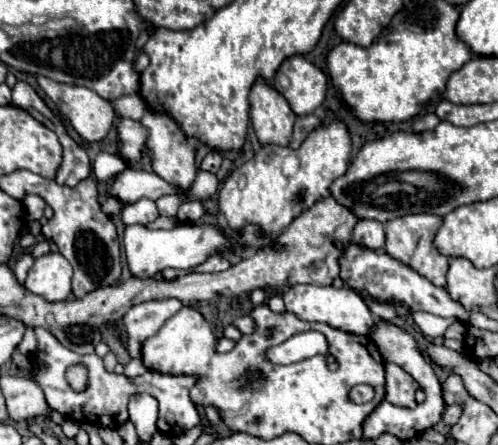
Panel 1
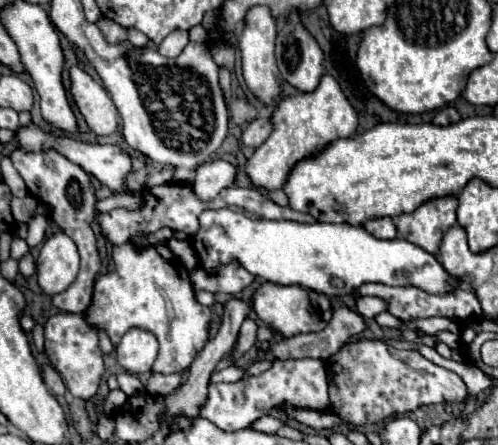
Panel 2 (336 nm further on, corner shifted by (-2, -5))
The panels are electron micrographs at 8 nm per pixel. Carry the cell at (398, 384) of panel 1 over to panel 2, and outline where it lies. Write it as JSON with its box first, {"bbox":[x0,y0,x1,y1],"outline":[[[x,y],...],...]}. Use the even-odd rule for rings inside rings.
{"bbox":[328,338,466,426],"outline":[[[360,338],[346,344],[328,358],[328,394],[330,412],[338,414],[350,426],[366,426],[390,416],[412,412],[424,404],[462,402],[466,400],[466,384],[462,378],[414,350],[398,350],[382,340]]]}

